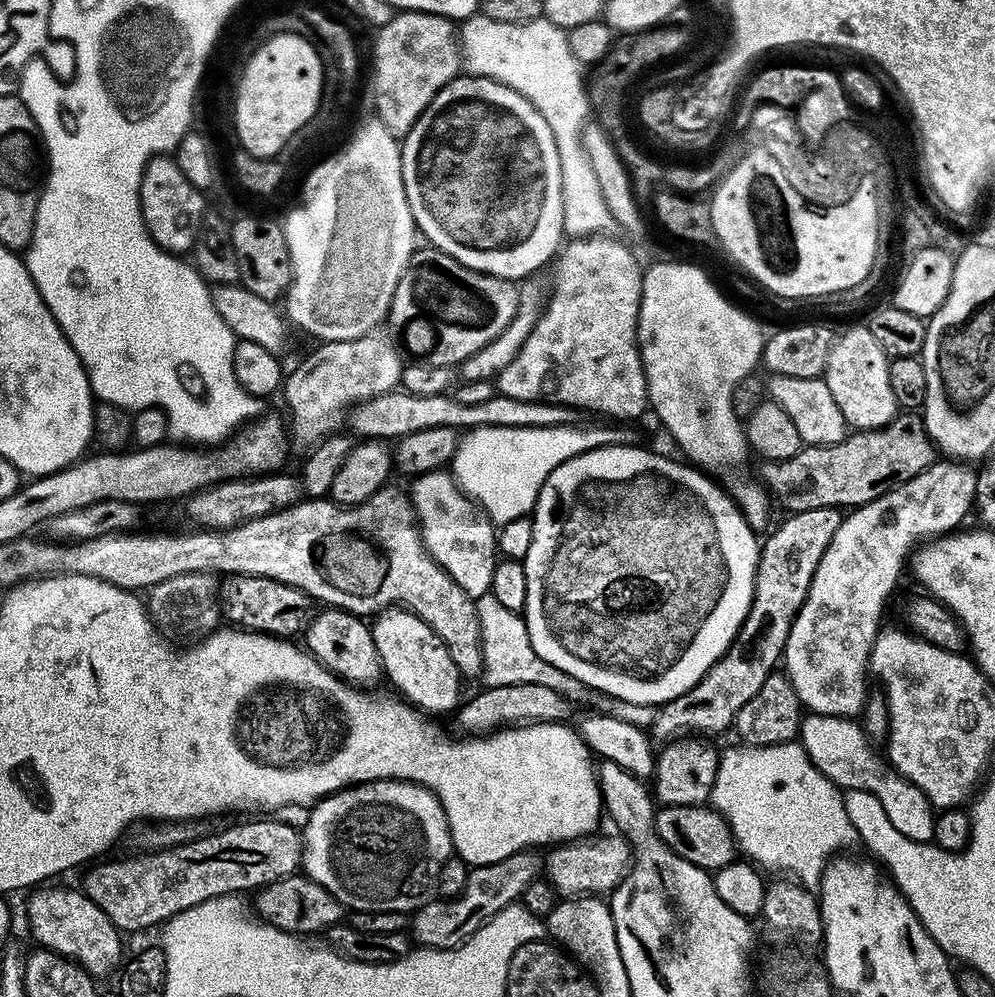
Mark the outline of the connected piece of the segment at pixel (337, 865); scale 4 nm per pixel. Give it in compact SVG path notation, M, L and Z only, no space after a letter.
M370 780L367 782L357 782L347 788L340 789L339 792L331 793L322 800L315 801L312 813L308 816L308 825L302 828L302 843L304 854L302 857L303 875L309 876L318 886L326 886L334 898L344 905L345 909L353 913L358 912L403 912L405 914L415 913L433 899L436 889L436 879L439 871L442 870L443 863L449 856L453 855L452 835L448 829L448 819L444 813L444 807L440 805L440 800L428 788L423 788L421 784L414 784L406 780Z

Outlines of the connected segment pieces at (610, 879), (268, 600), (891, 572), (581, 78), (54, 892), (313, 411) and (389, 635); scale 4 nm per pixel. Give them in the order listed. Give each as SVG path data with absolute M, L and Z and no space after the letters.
M611 835L561 842L547 849L548 854L542 858L542 876L551 884L557 897L600 898L624 881L632 862L632 849L623 836Z
M228 574L219 581L218 591L220 610L223 619L232 623L229 625L239 626L249 632L263 632L266 636L299 637L307 629L314 612L314 601L311 596L274 578Z
M942 458L909 481L890 489L888 493L855 507L838 526L838 531L826 546L811 579L806 602L791 624L782 664L785 675L794 686L801 705L813 715L859 717L867 702L866 678L870 670L873 644L881 631L882 612L888 596L895 588L902 568L911 552L920 544L955 531L976 499L977 473L959 461Z
M482 14L469 16L458 28L460 42L460 58L462 68L467 75L485 76L500 84L510 86L522 98L526 98L546 118L546 126L554 134L554 142L558 146L558 158L562 166L562 210L564 211L564 231L569 237L595 236L612 234L617 231L610 210L606 210L606 201L602 198L602 190L598 186L598 177L590 166L590 158L583 149L583 129L590 120L590 105L586 76L580 61L570 54L570 42L565 29L551 24L545 18L531 20L529 24L511 24L510 22L494 22L494 18L486 18Z
M52 886L37 887L28 900L28 924L32 927L33 938L37 940L35 943L68 960L75 960L93 978L108 976L112 971L113 975L122 964L120 929L110 922L110 918L106 918L106 914L102 914L98 906L94 906L92 899L83 891L48 887Z
M373 330L365 334L364 336L359 336L358 338L354 338L353 340L330 340L324 343L321 343L320 348L316 348L312 353L309 354L308 357L305 358L304 361L301 362L300 365L297 366L293 372L289 371L287 373L286 379L282 384L282 397L284 396L284 400L288 403L288 412L292 415L292 424L290 420L290 432L297 436L300 440L312 440L311 442L319 441L321 438L327 437L329 433L333 431L332 428L335 426L338 420L343 421L345 419L346 413L351 409L353 404L360 404L364 400L369 400L370 398L374 398L375 396L381 396L382 394L386 394L387 392L393 391L401 383L405 365L403 363L400 364L400 360L402 361L401 353L398 351L395 344L392 342L392 337L388 335L387 331L384 330Z
M393 606L379 613L371 621L370 627L374 646L378 646L383 675L386 680L388 676L389 682L393 684L391 687L401 697L426 714L452 714L457 711L462 700L460 671L454 666L454 658L450 658L450 650L446 650L442 638L438 638L434 630L426 626L426 622L422 622L422 618L418 618L407 608Z

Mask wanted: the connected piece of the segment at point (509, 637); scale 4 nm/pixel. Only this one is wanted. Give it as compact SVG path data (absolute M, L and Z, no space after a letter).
M492 593L475 599L478 610L480 644L483 646L484 671L480 675L482 684L487 688L514 684L544 685L558 690L568 697L569 701L584 702L592 696L592 690L576 678L558 670L545 659L538 658L534 648L530 645L529 630L523 615L506 609Z

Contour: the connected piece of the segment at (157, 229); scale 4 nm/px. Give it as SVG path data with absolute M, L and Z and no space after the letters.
M171 155L153 156L148 161L140 183L140 209L148 233L159 248L173 254L188 254L193 251L201 221L206 213L204 196L205 193L201 189L186 182L186 174L178 170Z

